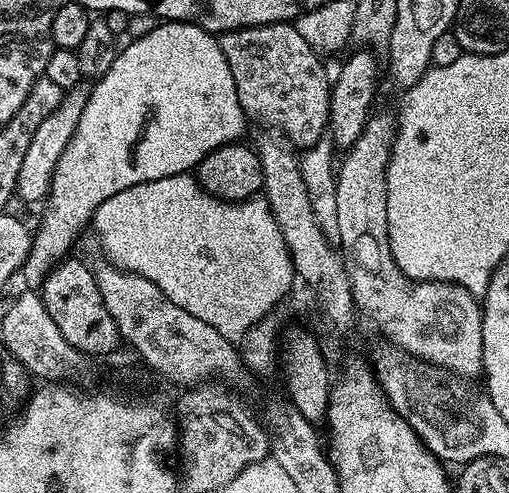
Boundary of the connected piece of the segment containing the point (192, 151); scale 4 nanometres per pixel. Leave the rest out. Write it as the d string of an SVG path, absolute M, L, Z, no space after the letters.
M160 22L157 23L154 30L150 30L150 34L129 39L127 42L129 44L125 48L123 45L117 51L114 66L110 66L110 70L106 70L106 74L91 85L92 93L86 102L86 110L82 110L82 118L78 118L78 130L74 130L74 138L70 138L70 142L66 142L66 150L62 150L62 158L58 158L58 166L54 170L52 179L52 191L48 193L46 203L43 205L43 208L45 207L44 217L41 218L40 225L34 228L30 254L22 269L22 277L24 276L25 282L28 283L25 285L29 289L39 289L51 268L71 253L68 251L75 246L80 231L87 224L89 227L93 223L98 206L102 206L102 202L106 202L106 198L114 198L114 194L118 194L130 186L138 186L142 182L154 182L158 178L170 178L191 173L211 151L218 150L219 147L227 144L237 143L243 137L240 135L244 132L246 113L244 107L238 102L238 90L234 86L234 74L230 74L230 65L226 63L226 54L222 54L220 41L213 33L199 28L197 24Z

